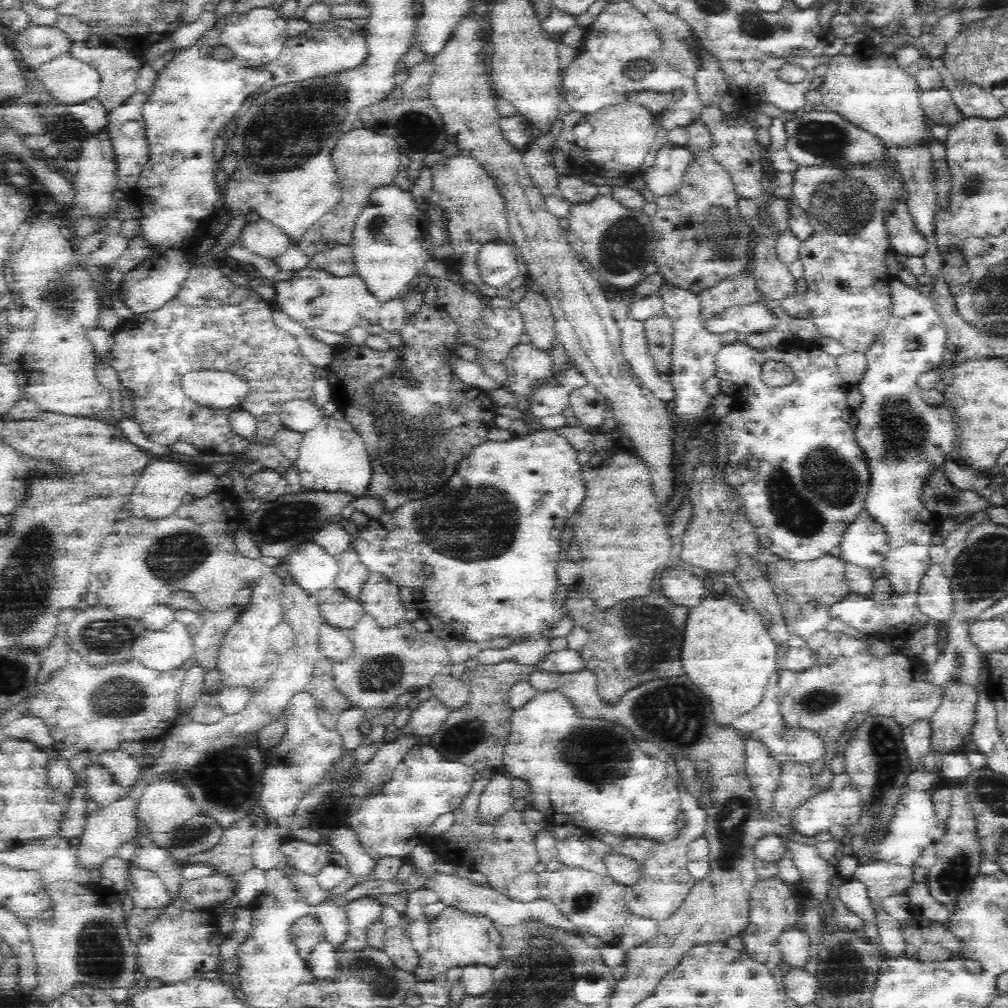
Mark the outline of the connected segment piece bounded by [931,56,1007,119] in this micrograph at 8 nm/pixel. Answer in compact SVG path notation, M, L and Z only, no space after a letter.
M942 56L931 58L931 66L938 71L943 88L949 90L952 102L961 116L978 115L982 118L995 119L1006 112L1007 108L993 94L986 92L978 85L960 82L950 76L950 69L946 67Z

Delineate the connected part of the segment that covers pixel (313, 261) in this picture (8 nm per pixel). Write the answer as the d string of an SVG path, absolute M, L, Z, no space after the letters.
M340 245L318 252L310 258L308 266L325 270L337 277L352 276L356 272L354 251L350 245Z

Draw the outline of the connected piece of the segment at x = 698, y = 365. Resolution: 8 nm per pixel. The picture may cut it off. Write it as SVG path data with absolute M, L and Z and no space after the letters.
M664 286L656 293L663 302L663 312L670 317L674 334L672 334L672 362L670 362L670 383L676 389L673 413L680 424L687 430L688 425L697 427L703 418L703 412L709 407L711 398L704 389L705 382L715 376L716 356L724 345L733 344L738 332L713 335L700 322L702 318L702 300L700 296L676 287Z

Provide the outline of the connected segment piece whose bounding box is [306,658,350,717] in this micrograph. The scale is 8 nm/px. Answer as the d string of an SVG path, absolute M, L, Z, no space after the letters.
M323 658L318 660L313 671L314 675L309 685L306 686L306 692L314 698L315 706L320 708L322 712L338 717L339 714L350 709L350 705L348 705L346 699L336 693L334 685L330 684L330 674L334 674L331 670L332 662Z

